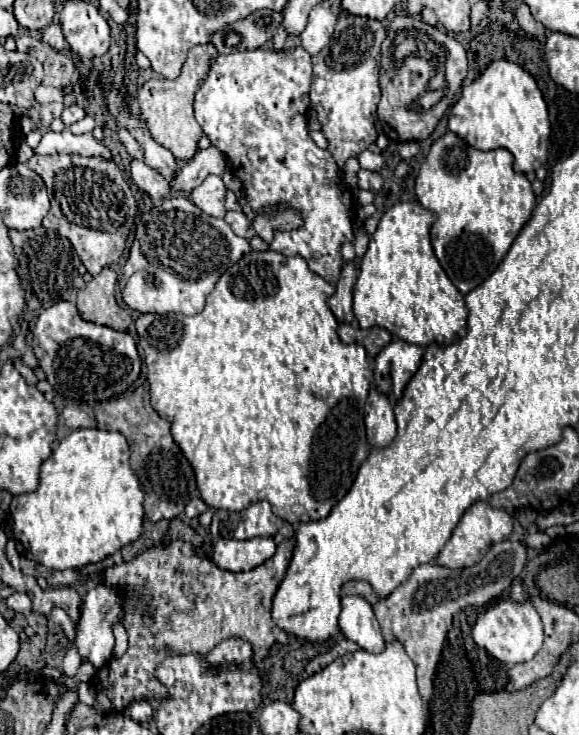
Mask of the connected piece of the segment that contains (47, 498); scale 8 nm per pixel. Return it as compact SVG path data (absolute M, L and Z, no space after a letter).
M82 428L82 430L74 430L72 434L68 434L60 444L58 448L52 452L52 456L42 464L40 468L40 484L34 492L28 492L28 494L20 494L20 496L14 496L12 504L10 504L10 514L12 514L12 520L14 520L14 537L22 544L24 548L24 556L46 566L46 568L54 568L54 570L66 570L66 568L84 568L86 564L94 564L94 562L100 562L104 560L106 556L114 554L116 550L120 550L122 546L138 540L140 532L142 532L142 520L144 520L144 510L142 510L142 500L144 500L144 492L140 490L140 482L136 478L136 474L130 470L130 464L128 464L128 458L130 458L130 448L128 448L128 442L126 438L120 434L120 432L108 432L108 430L98 430L98 428Z

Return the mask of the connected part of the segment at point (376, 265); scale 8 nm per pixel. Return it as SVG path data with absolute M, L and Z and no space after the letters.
M400 202L388 208L360 264L354 286L354 316L360 328L380 326L392 336L426 346L430 342L450 344L464 336L468 310L464 296L448 280L430 244L430 226L436 214L418 202Z

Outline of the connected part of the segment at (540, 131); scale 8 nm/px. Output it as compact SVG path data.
M508 60L492 62L472 84L464 86L460 100L450 110L448 130L452 130L454 134L464 138L470 146L478 150L494 150L494 148L510 150L514 156L514 170L522 174L538 170L548 158L550 122L548 122L548 108L542 98L542 92L536 80L526 70L522 70L518 64L512 64Z

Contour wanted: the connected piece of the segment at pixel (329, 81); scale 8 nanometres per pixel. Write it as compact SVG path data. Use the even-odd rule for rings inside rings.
M338 8L338 24L330 40L328 56L324 60L324 50L312 58L312 88L310 100L312 108L322 122L322 134L328 138L328 150L334 156L338 168L350 156L358 156L376 140L376 106L380 100L378 81L381 44L386 38L386 28L380 20L370 20L366 16L352 16Z

